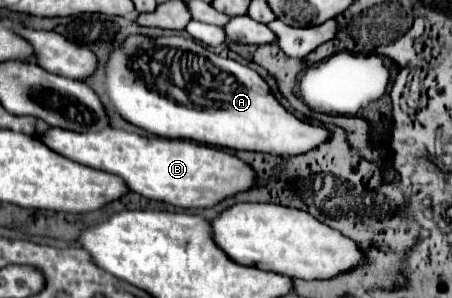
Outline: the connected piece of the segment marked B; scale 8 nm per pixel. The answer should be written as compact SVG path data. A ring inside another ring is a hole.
M53 127L43 135L43 143L75 163L119 175L131 191L147 199L171 203L183 209L215 207L223 199L243 193L257 183L257 173L237 155L183 139L165 139L155 135L143 137L113 127L99 133L75 133Z

